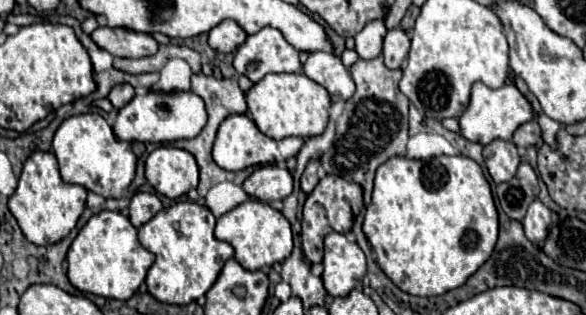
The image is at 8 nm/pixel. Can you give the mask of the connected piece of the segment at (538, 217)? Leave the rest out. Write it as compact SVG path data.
M534 199L534 203L530 203L530 207L528 207L526 217L522 219L522 225L524 225L526 237L528 237L532 243L540 245L540 243L546 239L546 235L548 235L550 209L548 209L542 201Z

